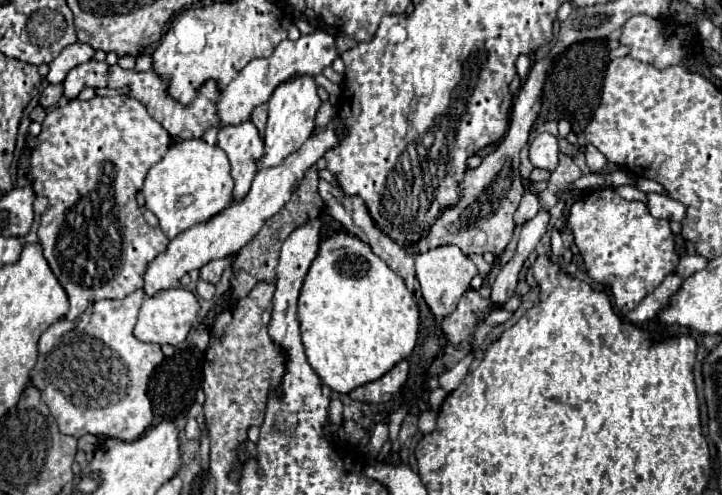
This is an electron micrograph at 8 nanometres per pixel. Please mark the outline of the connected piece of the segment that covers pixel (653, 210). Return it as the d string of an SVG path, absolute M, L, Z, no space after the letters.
M649 193L649 213L653 217L659 217L659 219L669 219L669 221L677 221L681 223L687 215L687 207L667 195L657 195L657 193Z

